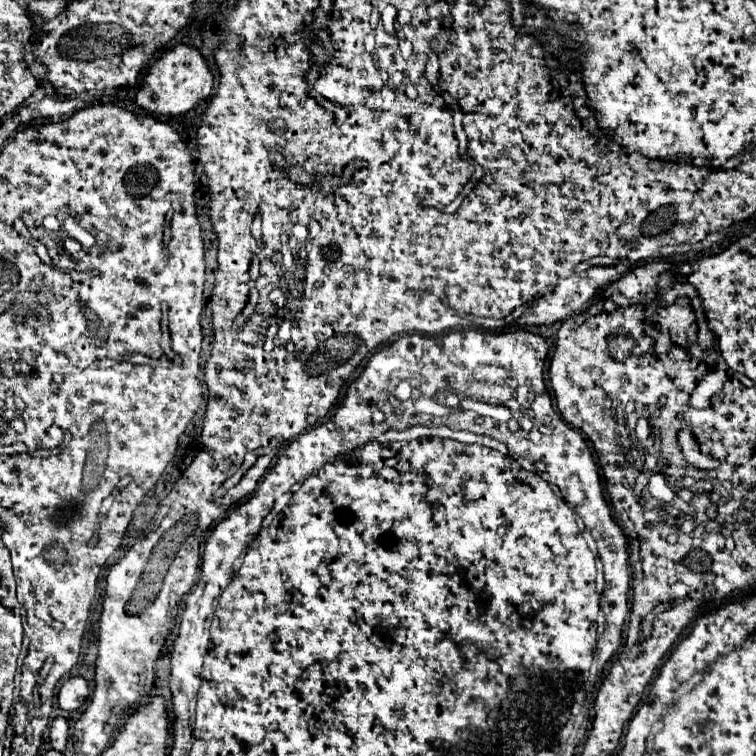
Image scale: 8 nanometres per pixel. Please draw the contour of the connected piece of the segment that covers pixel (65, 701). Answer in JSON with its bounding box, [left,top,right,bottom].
[58,676,90,712]

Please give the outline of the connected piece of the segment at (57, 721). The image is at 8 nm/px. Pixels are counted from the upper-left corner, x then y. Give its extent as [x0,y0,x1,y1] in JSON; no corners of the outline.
[50,716,68,752]

